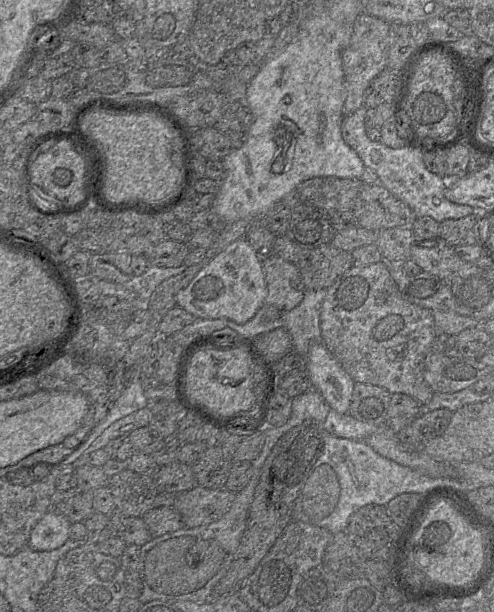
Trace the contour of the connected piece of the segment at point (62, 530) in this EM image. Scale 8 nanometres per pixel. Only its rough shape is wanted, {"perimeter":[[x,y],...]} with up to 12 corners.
{"perimeter":[[48,511],[28,546],[52,551],[69,540],[70,521]]}

